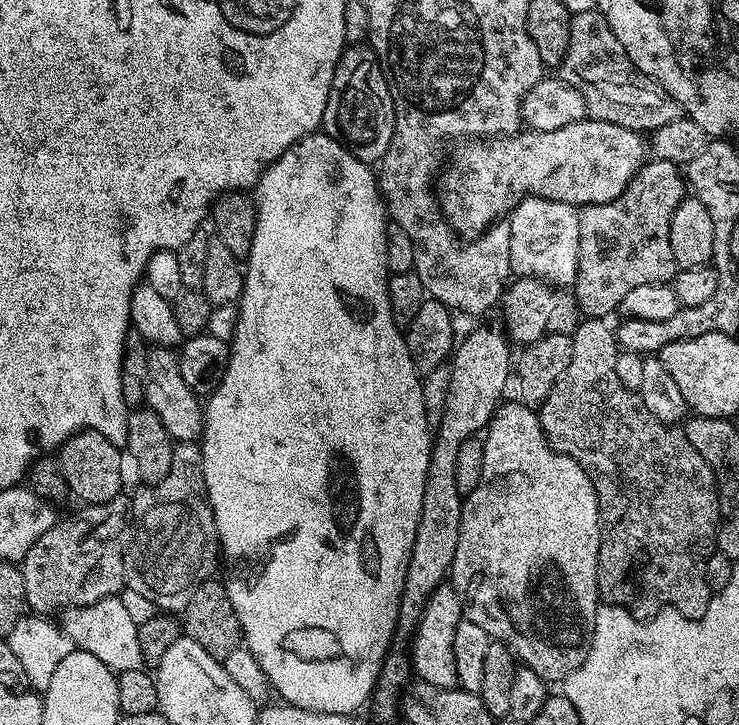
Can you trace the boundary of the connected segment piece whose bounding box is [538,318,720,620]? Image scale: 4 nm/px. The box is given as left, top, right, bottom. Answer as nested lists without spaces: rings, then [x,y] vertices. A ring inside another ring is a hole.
[[[584,318],[571,332],[570,366],[562,370],[550,394],[539,404],[540,425],[550,446],[574,458],[586,470],[596,491],[600,507],[596,581],[601,597],[644,618],[661,611],[663,606],[668,610],[677,608],[685,620],[701,620],[714,595],[706,582],[706,562],[716,551],[716,532],[720,528],[716,475],[679,427],[654,418],[646,410],[639,391],[622,386],[618,370],[614,370],[618,351],[616,334],[608,322],[604,318]]]

